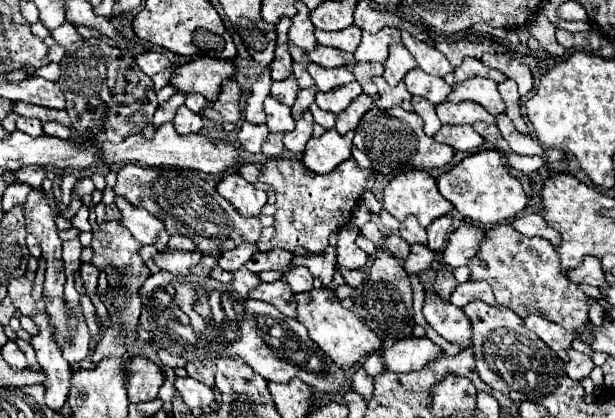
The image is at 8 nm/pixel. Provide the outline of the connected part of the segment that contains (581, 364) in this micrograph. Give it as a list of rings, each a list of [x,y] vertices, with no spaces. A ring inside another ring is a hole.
[[[569,350],[569,362],[565,364],[565,370],[567,370],[567,376],[571,376],[573,380],[583,380],[593,370],[593,360],[581,352]]]

